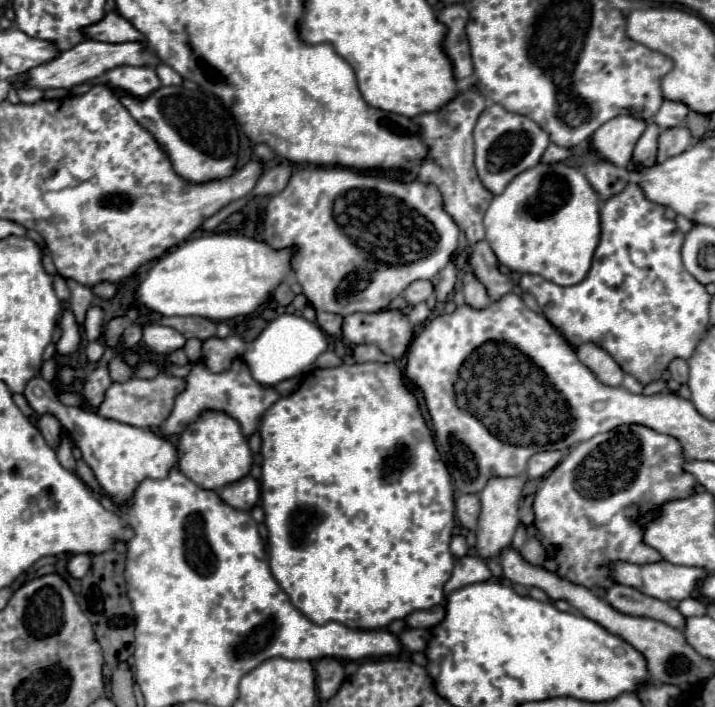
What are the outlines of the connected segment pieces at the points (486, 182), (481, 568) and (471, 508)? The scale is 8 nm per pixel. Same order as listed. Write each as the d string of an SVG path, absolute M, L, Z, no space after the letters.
M492 103L480 113L474 127L474 165L482 185L492 195L500 195L516 175L540 163L548 145L550 135L538 123L532 123L532 119L518 113L510 113L504 107Z
M466 555L462 559L456 559L456 573L452 571L450 581L444 585L444 591L448 595L448 591L456 591L460 587L490 581L490 579L492 579L492 571L488 569L486 561L482 561L480 557Z
M464 493L456 497L456 519L466 529L476 529L480 513L480 501L476 493Z

